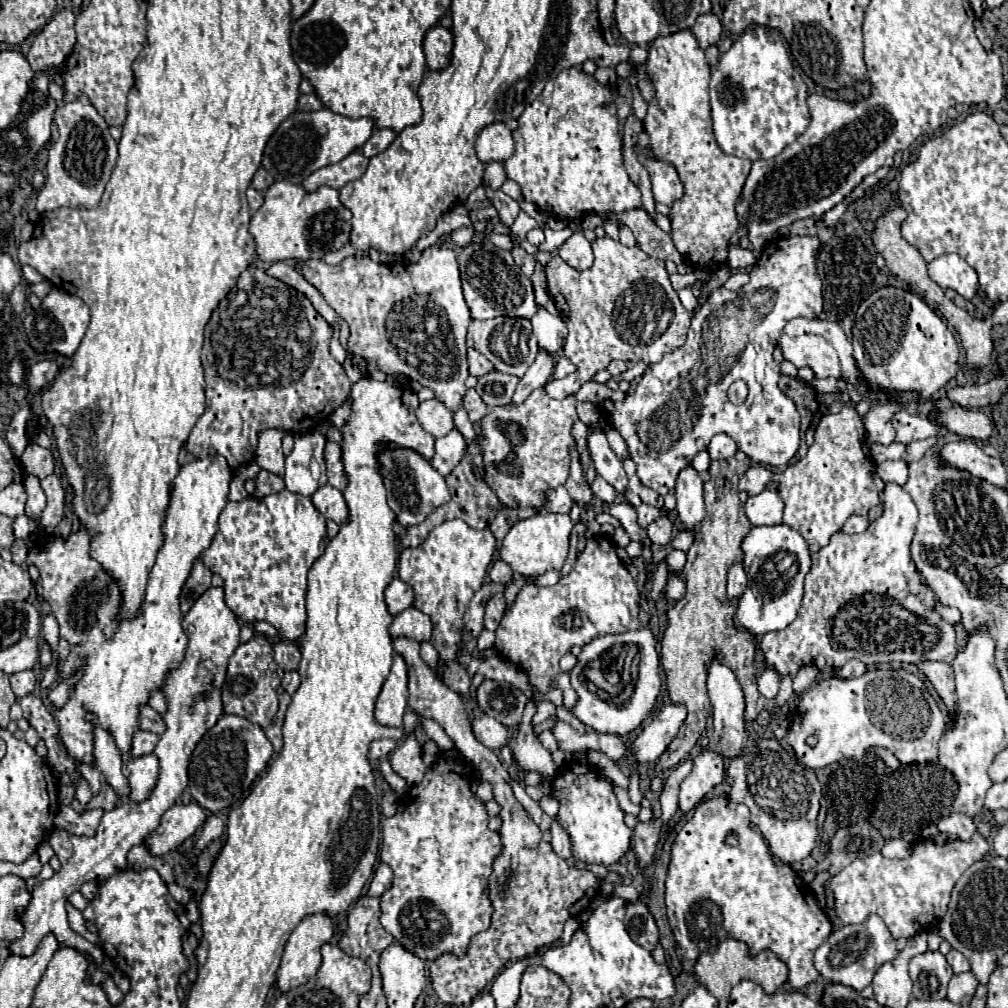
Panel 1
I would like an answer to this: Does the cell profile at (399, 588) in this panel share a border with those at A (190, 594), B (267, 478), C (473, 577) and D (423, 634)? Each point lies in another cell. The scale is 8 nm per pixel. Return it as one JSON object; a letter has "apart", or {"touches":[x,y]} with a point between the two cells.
{"A":"apart","B":"apart","C":{"touches":[409,586]},"D":{"touches":[402,610]}}

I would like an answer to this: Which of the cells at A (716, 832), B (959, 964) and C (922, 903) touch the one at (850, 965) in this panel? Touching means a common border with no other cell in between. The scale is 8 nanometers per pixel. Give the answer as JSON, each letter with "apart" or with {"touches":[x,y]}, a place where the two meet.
{"A":{"touches":[814,954]},"B":"apart","C":{"touches":[881,918]}}

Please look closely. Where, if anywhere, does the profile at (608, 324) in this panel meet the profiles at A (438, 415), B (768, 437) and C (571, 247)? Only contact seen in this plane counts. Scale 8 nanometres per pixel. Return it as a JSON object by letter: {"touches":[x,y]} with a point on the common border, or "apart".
{"A":"apart","B":{"touches":[675,348]},"C":{"touches":[573,266]}}

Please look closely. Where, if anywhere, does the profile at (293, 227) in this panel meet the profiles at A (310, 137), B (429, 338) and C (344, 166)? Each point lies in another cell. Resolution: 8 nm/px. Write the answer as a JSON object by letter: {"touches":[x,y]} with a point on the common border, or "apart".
{"A":{"touches":[288,182]},"B":{"touches":[311,258]},"C":{"touches":[319,187]}}

